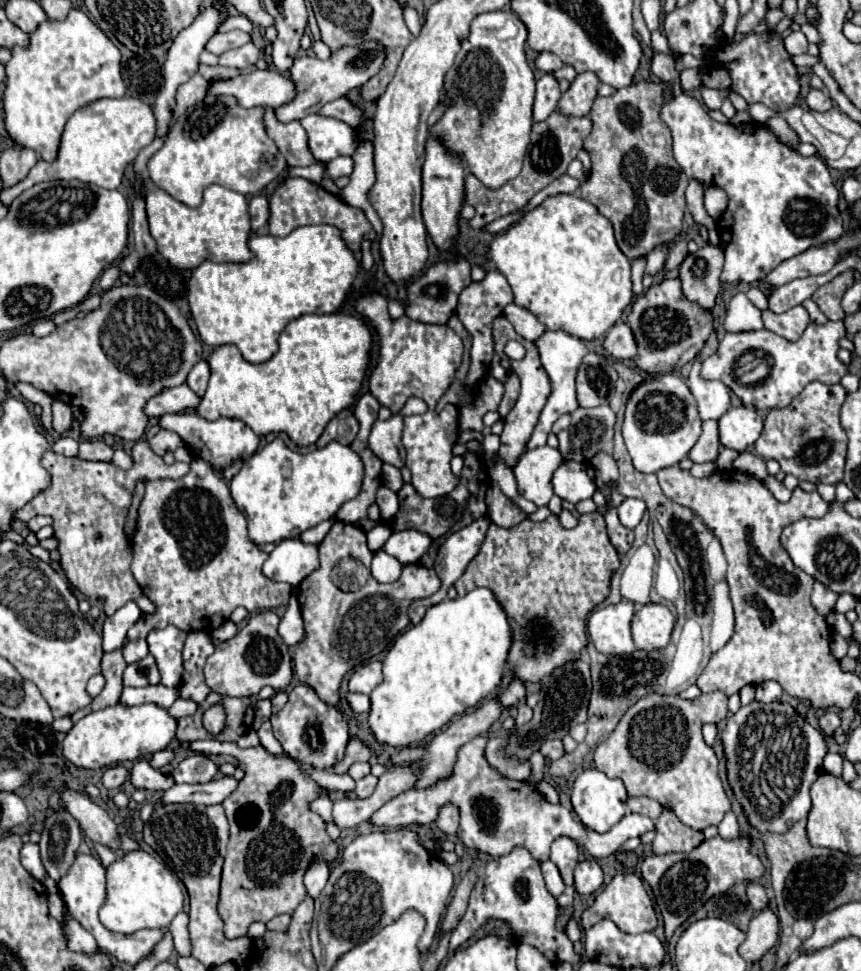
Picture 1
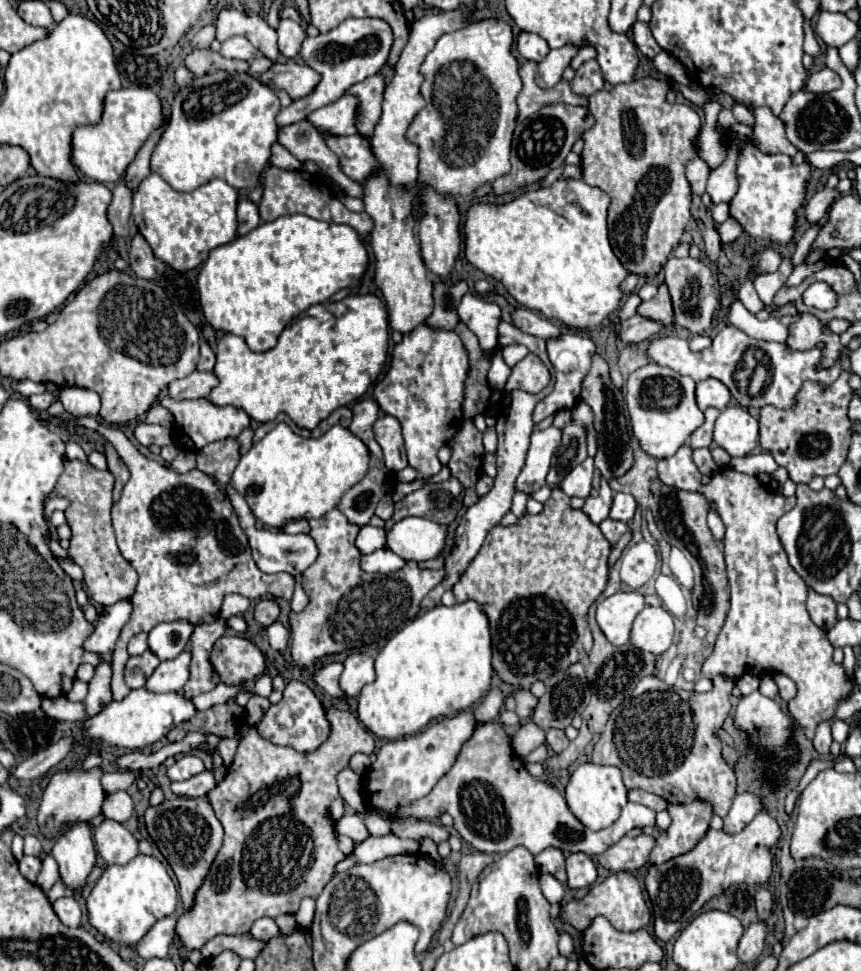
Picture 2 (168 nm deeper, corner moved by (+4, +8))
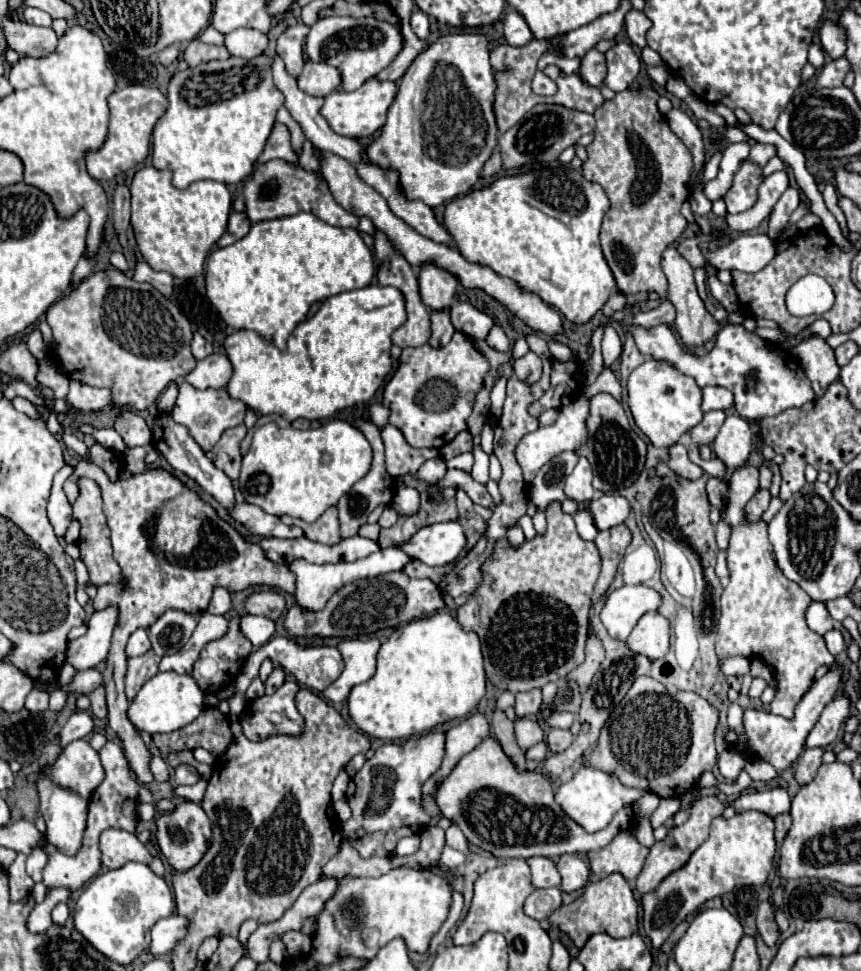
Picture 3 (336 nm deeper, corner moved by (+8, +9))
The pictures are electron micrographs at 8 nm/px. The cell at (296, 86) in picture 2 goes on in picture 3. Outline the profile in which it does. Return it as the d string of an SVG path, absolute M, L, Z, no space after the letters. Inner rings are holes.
M306 61L304 71L298 79L298 87L314 97L326 97L332 91L340 89L342 85L342 77L340 71L328 63L314 63L314 61Z

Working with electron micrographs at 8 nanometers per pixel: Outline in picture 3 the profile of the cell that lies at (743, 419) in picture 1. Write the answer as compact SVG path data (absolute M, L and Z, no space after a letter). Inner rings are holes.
M728 415L718 437L712 443L712 451L726 465L726 469L738 469L748 463L752 431L746 419L740 415Z

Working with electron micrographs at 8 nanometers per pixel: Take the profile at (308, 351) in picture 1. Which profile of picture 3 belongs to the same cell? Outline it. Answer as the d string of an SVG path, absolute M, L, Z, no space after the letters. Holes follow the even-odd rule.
M368 285L362 289L346 291L328 297L318 313L300 323L286 341L286 351L266 341L256 331L236 331L224 343L226 353L234 365L234 375L226 389L234 399L244 401L258 415L282 415L288 421L298 417L310 421L330 419L336 411L352 407L356 403L366 403L374 397L378 387L384 383L386 375L392 371L390 357L390 335L402 327L406 321L406 299L400 289L384 285Z

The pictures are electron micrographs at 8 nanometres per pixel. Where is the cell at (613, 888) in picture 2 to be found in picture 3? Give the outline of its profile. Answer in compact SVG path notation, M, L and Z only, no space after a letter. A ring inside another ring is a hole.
M612 873L600 881L586 885L582 897L570 905L562 905L550 915L550 925L566 933L578 949L596 933L608 933L610 937L630 937L638 931L638 903L626 879L620 873Z

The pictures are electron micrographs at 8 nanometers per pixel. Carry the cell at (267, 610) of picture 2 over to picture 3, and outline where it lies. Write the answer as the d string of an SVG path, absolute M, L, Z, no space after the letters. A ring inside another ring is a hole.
M256 591L246 599L246 611L250 615L264 615L268 619L280 619L284 609L286 609L286 599L276 591Z

